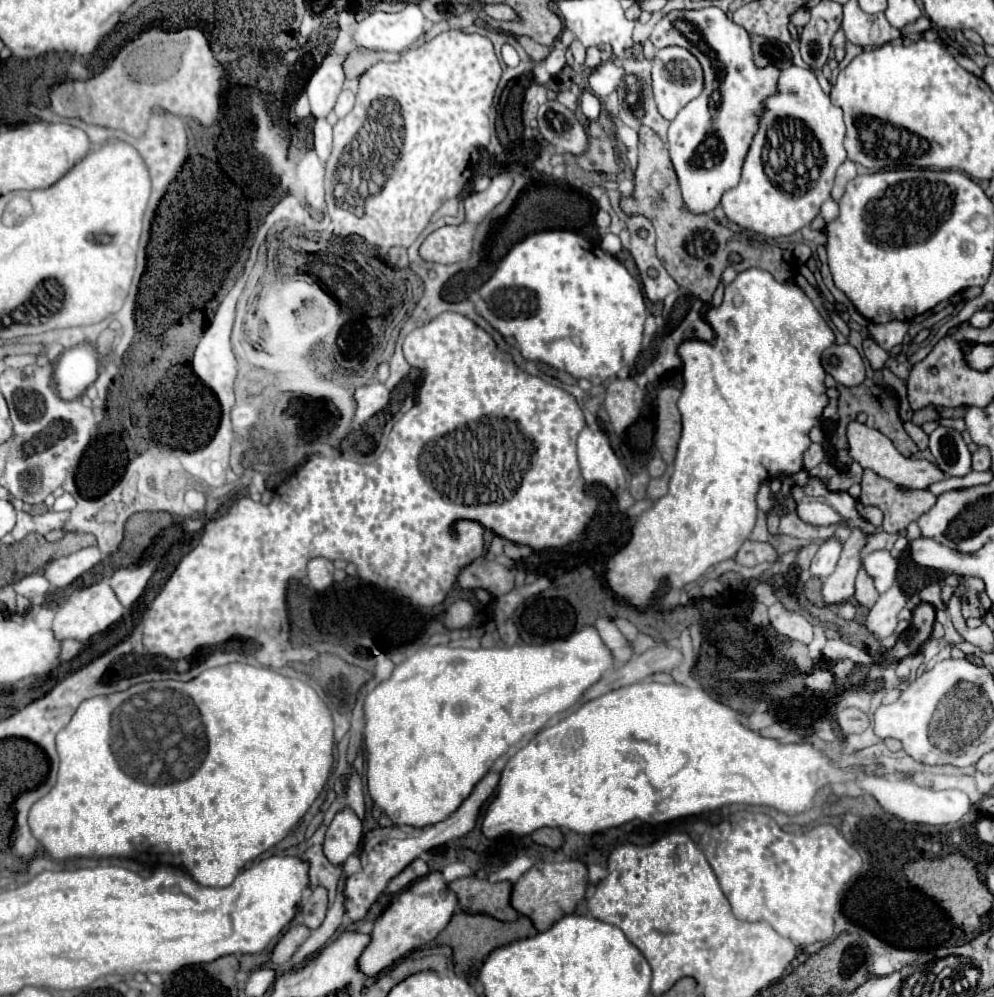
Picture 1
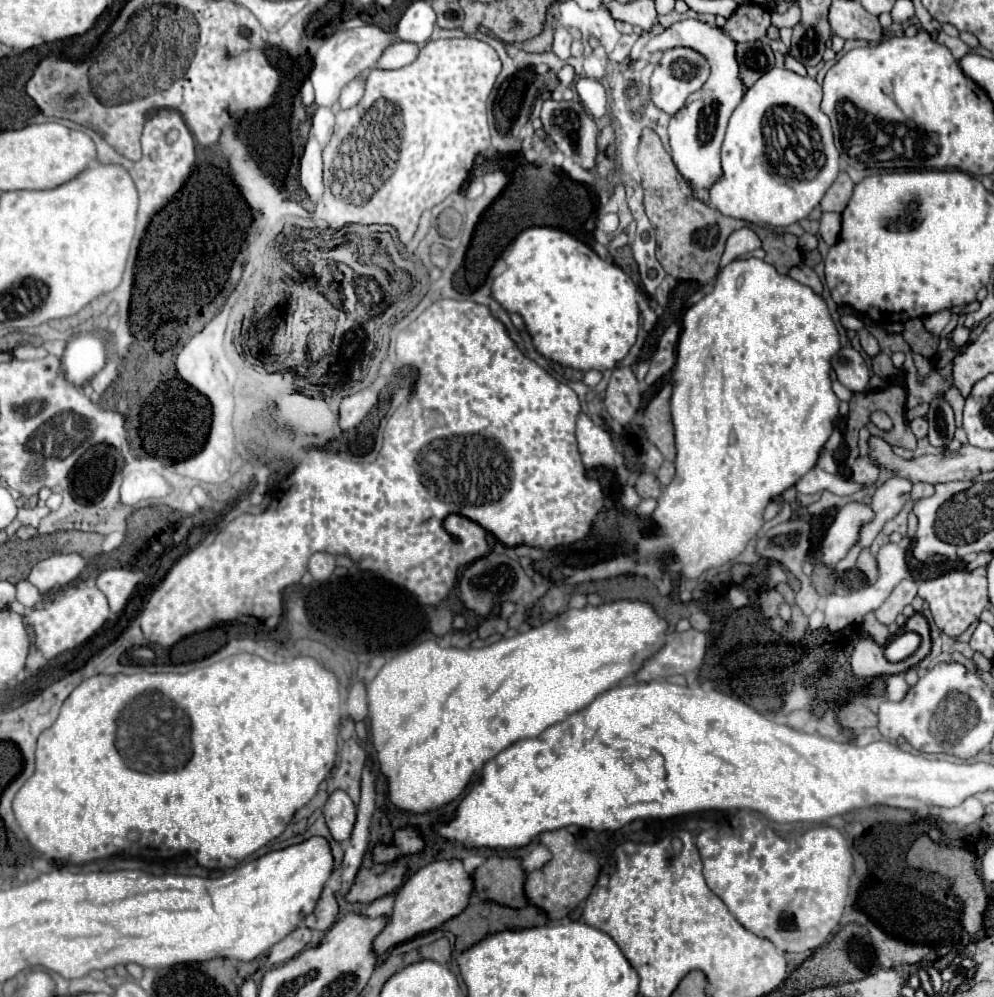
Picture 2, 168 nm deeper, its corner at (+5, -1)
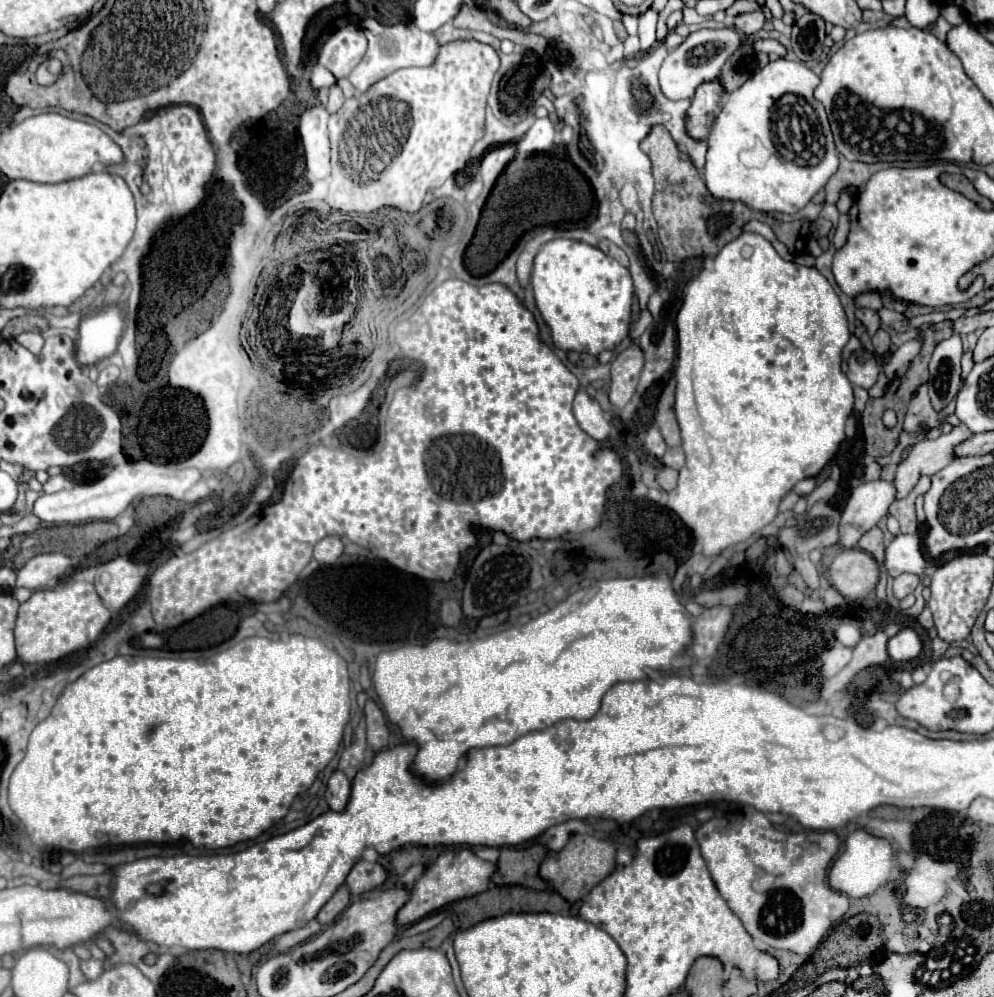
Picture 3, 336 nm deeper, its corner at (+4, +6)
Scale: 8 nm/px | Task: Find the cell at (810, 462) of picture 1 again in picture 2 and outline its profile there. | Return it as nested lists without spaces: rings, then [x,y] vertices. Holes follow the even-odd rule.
[[[823,450],[823,452],[821,452],[817,466],[819,466],[819,468],[823,468],[825,472],[829,472],[829,474],[837,474],[837,462],[835,462],[833,454],[831,454],[831,452],[827,452],[827,450]]]

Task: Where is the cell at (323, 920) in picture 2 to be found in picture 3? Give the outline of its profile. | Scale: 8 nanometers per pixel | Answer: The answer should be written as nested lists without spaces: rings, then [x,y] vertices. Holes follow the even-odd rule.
[[[340,885],[338,891],[332,895],[332,899],[320,909],[320,913],[318,913],[316,919],[318,919],[322,925],[328,925],[328,923],[332,923],[332,921],[348,907],[348,903],[350,903],[348,887],[346,887],[346,885]]]

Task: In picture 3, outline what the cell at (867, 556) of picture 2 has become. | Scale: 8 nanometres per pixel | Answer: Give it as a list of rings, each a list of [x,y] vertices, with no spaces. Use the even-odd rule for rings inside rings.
[[[872,527],[868,533],[864,533],[862,539],[858,541],[858,547],[862,551],[870,553],[882,569],[882,565],[884,565],[884,545],[882,545],[882,531],[878,527]]]

